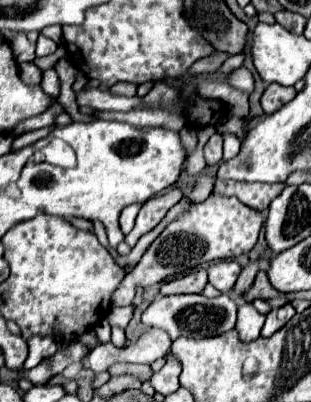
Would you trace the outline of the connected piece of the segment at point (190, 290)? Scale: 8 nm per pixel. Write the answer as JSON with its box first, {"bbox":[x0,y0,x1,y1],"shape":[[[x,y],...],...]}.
{"bbox":[159,269,207,296],"shape":[[[196,269],[192,273],[183,276],[183,278],[165,282],[161,286],[159,294],[161,296],[171,296],[171,294],[199,294],[205,284],[207,284],[207,272],[205,272],[205,269]]]}

